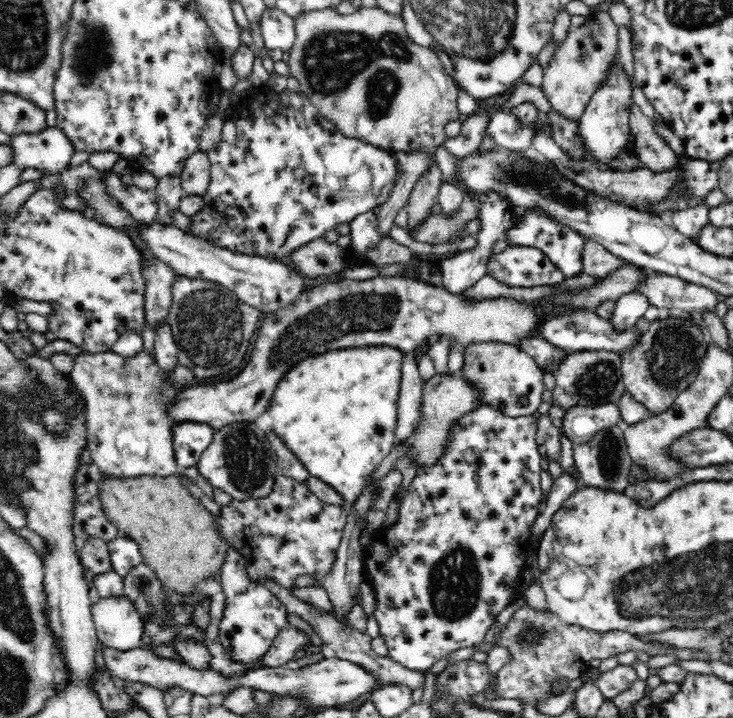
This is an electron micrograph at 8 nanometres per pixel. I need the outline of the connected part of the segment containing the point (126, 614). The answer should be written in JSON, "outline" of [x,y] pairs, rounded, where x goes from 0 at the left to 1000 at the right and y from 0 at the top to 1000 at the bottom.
{"outline":[[[131,831],[124,851],[141,900],[165,907],[194,900],[194,858],[175,831]]]}

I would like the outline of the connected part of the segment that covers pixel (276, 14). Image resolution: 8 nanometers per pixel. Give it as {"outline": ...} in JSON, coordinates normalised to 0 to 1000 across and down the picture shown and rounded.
{"outline":[[[363,11],[353,28],[362,67],[396,72],[404,56],[402,26],[385,14]]]}

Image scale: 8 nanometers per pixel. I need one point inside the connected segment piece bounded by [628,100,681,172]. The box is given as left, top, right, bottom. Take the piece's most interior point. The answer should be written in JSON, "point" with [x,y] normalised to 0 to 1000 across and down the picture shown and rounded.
{"point":[885,206]}

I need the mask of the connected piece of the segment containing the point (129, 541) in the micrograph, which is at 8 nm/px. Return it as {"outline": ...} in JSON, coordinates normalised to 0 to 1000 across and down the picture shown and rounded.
{"outline":[[[164,744],[146,756],[149,776],[156,795],[166,804],[175,802],[180,791],[195,783],[190,758],[173,745]]]}

